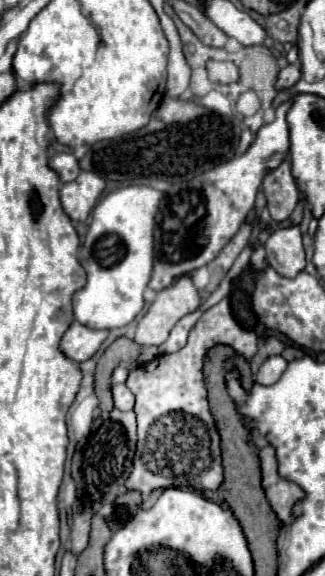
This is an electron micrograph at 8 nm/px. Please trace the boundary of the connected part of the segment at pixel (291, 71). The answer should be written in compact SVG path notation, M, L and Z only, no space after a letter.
M286 64L282 70L280 70L280 76L278 76L278 88L290 88L294 86L296 82L300 80L300 68L296 64Z

